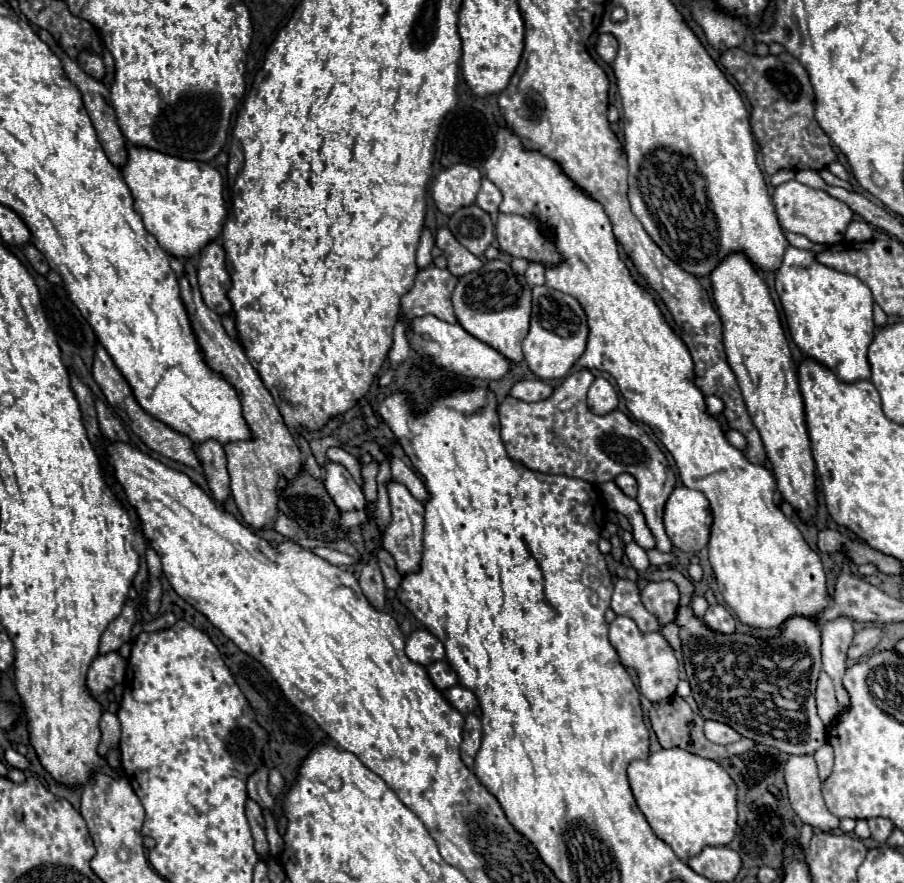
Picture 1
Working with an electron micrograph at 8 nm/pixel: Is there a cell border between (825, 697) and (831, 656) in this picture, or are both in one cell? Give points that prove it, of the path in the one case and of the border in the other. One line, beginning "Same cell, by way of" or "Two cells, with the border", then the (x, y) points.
Two cells, with the border (822, 671), (828, 674), (834, 681), (836, 698), (838, 699), (841, 711)

